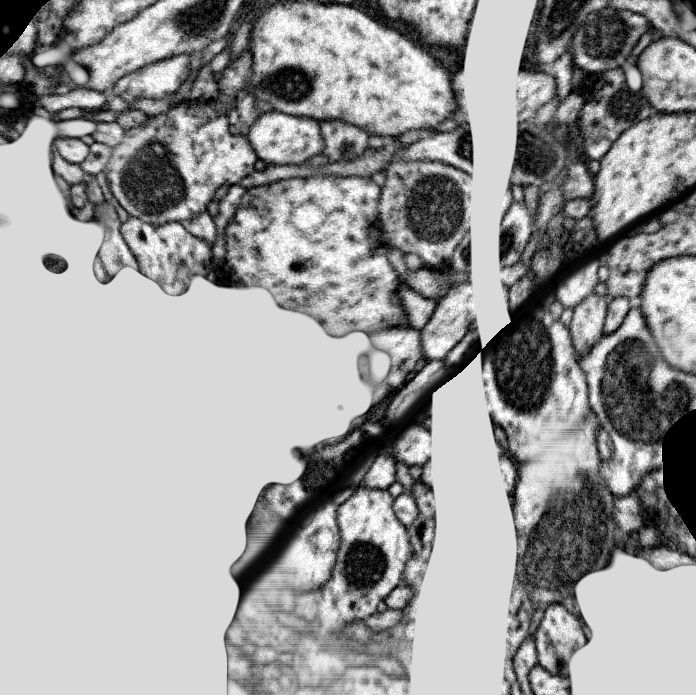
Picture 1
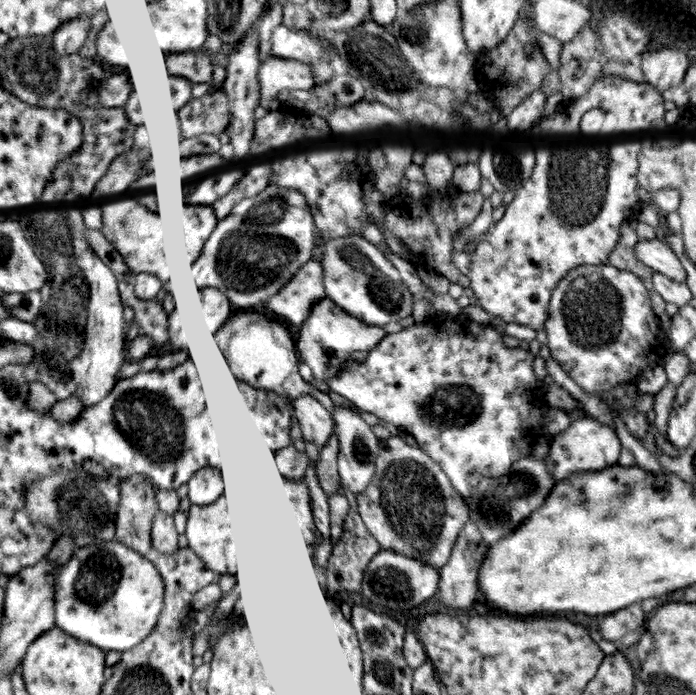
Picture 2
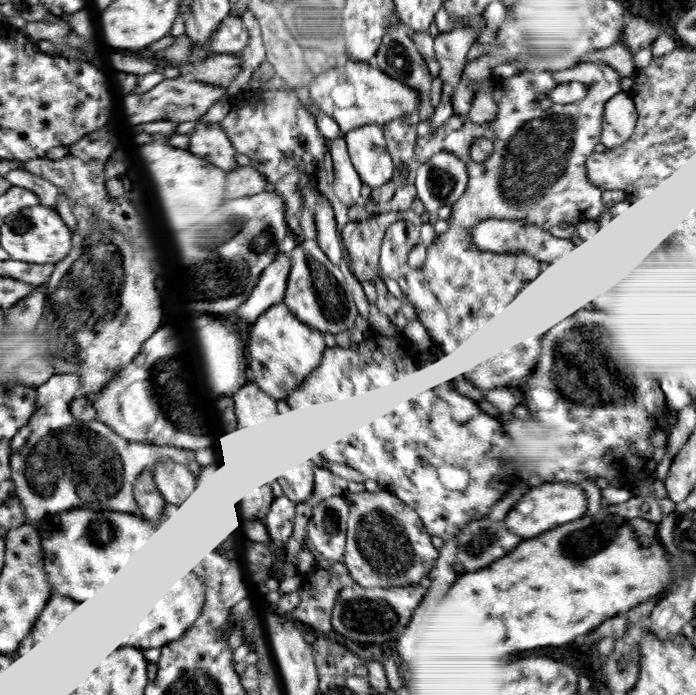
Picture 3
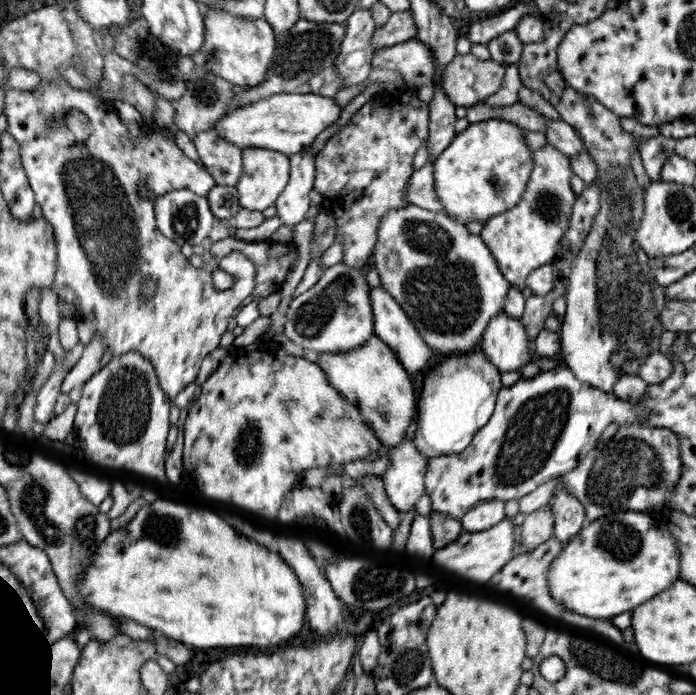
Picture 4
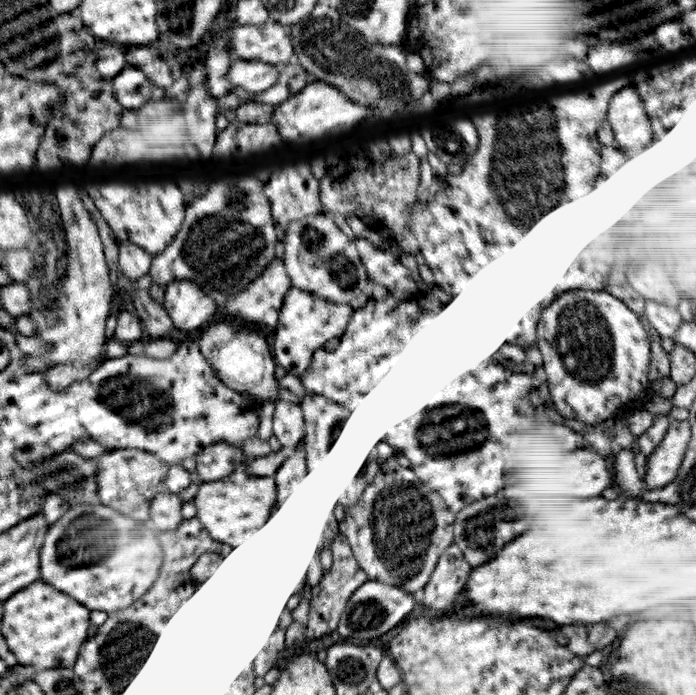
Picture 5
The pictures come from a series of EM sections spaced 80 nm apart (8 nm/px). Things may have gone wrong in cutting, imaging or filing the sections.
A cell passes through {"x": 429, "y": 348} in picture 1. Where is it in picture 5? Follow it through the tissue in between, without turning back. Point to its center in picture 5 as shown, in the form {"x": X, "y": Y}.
{"x": 288, "y": 422}

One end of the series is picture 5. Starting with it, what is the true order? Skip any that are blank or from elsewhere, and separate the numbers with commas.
5, 2, 4, 3, 1

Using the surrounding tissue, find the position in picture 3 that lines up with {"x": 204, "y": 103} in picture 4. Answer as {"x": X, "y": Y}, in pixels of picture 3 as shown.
{"x": 408, "y": 71}

